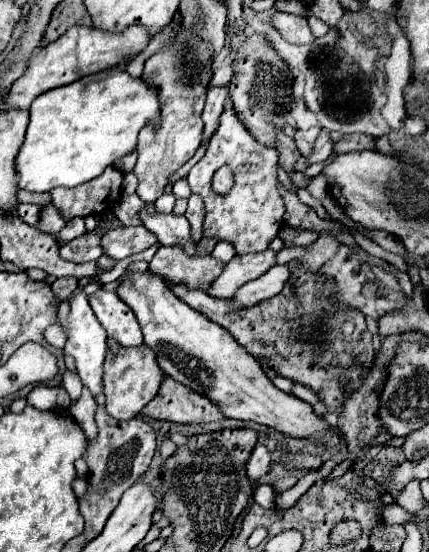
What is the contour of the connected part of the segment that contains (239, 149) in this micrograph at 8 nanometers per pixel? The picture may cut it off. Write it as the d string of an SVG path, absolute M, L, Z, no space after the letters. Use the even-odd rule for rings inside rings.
M228 98L228 104L224 106L224 112L220 116L220 126L214 132L204 158L194 164L186 178L190 190L202 196L206 206L204 236L214 236L232 242L236 246L236 254L240 256L250 252L262 252L268 248L270 240L274 240L282 230L286 212L284 200L278 192L278 156L280 154L276 152L276 148L268 148L258 140L252 140L252 134L248 132L248 128L244 128L242 120L236 116L236 110L232 108L232 100ZM224 164L230 166L234 172L234 186L230 194L218 196L212 192L210 180L212 172L216 172Z

